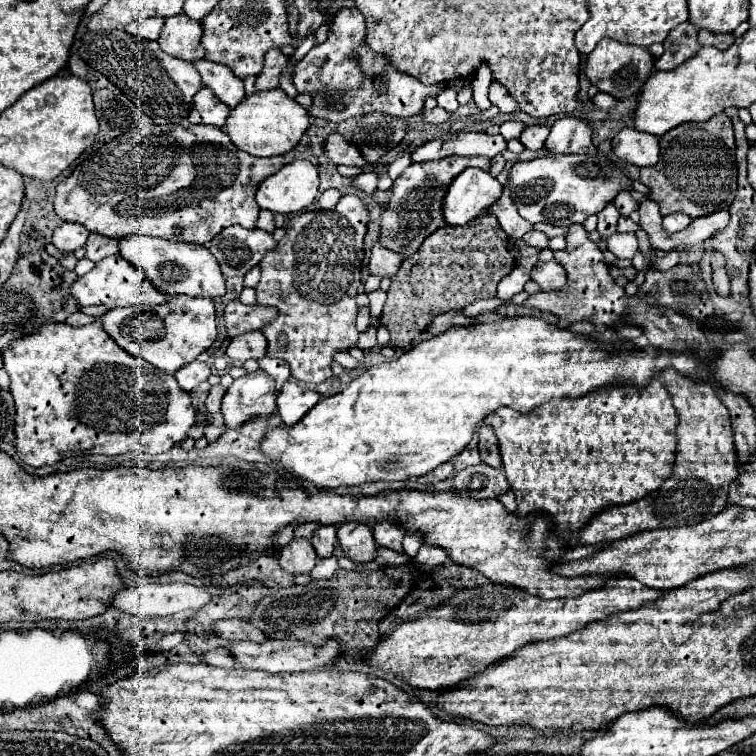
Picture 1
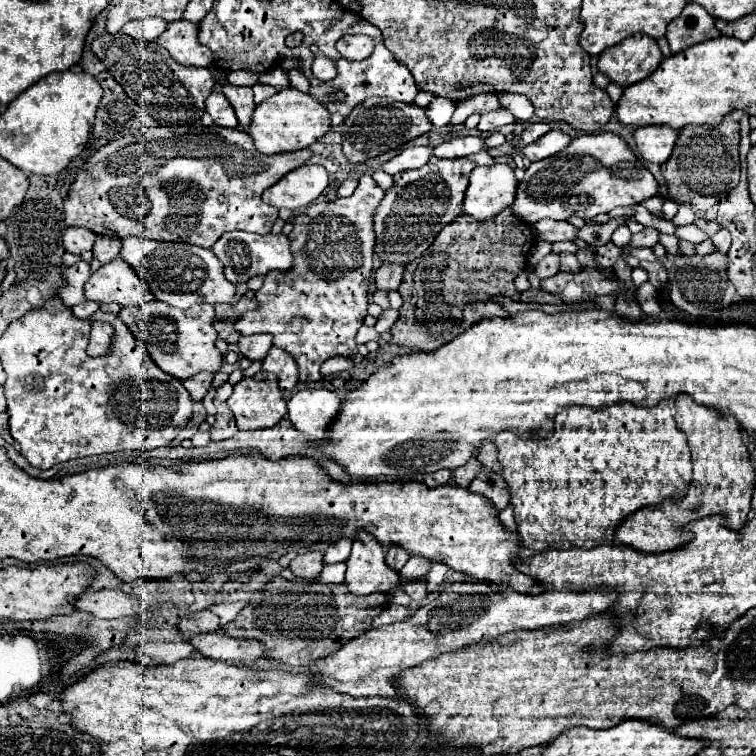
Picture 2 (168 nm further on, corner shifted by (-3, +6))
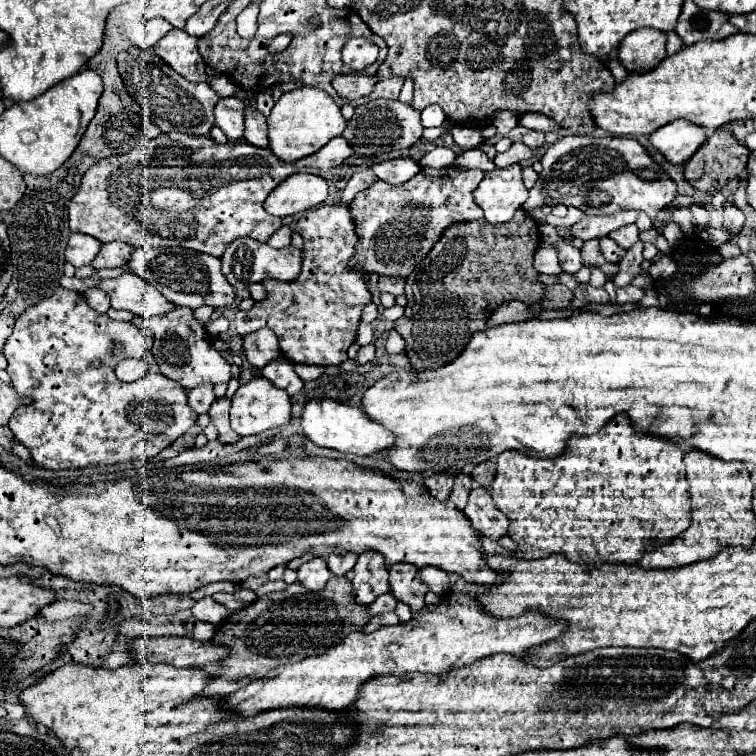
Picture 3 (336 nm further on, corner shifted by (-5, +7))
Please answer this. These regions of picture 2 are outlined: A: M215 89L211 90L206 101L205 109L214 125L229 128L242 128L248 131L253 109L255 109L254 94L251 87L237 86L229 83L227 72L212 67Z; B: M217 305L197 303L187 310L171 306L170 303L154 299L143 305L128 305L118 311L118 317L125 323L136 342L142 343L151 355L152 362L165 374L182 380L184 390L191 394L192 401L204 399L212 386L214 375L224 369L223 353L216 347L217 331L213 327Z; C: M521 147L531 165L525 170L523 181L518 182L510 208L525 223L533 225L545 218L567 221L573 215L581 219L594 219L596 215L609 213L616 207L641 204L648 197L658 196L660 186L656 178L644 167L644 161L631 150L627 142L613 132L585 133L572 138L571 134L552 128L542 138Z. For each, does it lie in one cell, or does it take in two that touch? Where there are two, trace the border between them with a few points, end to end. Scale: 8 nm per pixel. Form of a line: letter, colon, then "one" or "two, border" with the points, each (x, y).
A: two, border (215, 89), (224, 96), (231, 106), (239, 126)
B: two, border (215, 373), (201, 370), (182, 380)
C: two, border (572, 138), (557, 153), (531, 162)

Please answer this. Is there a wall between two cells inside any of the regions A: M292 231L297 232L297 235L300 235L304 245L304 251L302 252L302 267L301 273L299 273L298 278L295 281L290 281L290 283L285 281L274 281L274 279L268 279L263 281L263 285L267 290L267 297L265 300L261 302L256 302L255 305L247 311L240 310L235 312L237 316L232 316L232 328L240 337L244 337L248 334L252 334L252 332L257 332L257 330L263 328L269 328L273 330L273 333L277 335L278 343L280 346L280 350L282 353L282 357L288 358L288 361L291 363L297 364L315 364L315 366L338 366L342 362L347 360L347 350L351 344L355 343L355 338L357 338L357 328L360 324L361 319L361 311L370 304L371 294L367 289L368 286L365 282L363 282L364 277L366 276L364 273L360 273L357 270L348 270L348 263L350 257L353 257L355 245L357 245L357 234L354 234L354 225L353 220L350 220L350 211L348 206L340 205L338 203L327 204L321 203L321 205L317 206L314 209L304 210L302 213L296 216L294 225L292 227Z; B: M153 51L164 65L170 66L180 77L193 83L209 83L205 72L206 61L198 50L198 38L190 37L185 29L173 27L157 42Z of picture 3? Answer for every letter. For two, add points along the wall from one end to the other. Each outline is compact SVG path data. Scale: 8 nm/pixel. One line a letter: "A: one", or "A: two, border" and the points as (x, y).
A: one
B: one

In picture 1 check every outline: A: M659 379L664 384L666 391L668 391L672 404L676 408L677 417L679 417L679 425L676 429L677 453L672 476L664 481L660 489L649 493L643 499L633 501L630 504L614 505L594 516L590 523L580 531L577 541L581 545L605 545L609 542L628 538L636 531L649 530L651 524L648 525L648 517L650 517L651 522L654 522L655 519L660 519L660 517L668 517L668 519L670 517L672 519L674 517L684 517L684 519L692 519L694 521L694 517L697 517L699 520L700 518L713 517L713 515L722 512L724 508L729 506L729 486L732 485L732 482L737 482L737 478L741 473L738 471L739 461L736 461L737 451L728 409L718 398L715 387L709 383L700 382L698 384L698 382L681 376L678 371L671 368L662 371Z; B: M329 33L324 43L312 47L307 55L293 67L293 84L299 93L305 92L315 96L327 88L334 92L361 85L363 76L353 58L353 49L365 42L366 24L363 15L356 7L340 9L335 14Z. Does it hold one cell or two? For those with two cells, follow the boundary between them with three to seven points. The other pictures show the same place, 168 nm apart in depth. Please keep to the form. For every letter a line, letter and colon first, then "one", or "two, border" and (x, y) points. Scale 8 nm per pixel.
A: one
B: one

